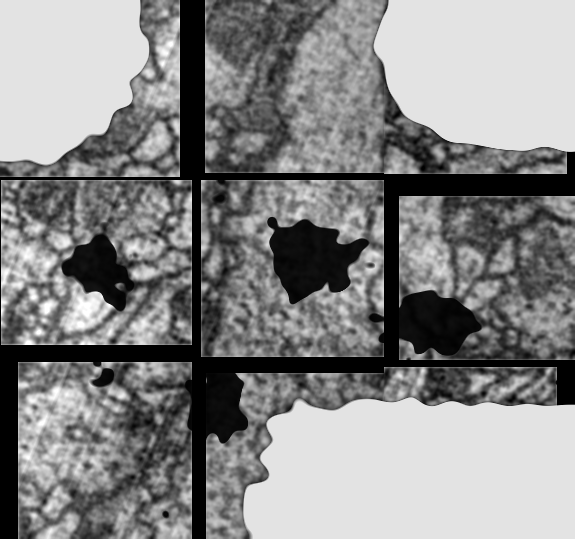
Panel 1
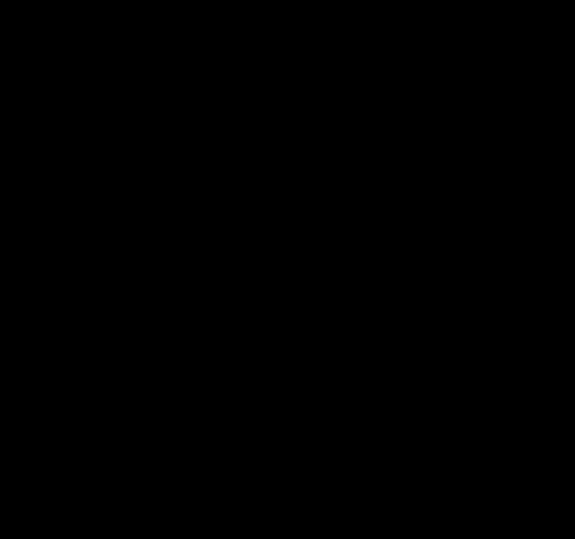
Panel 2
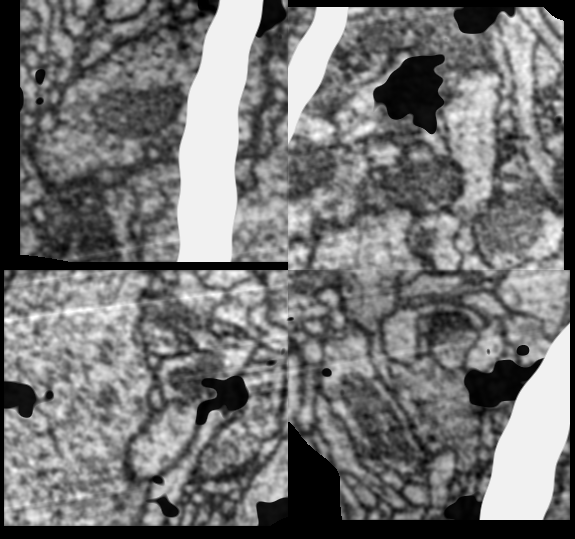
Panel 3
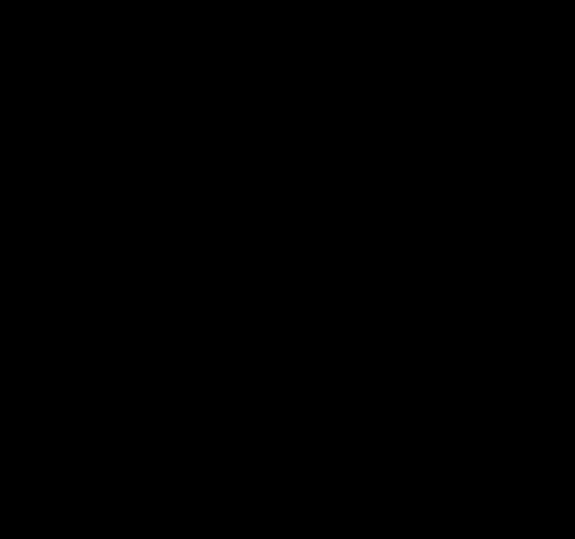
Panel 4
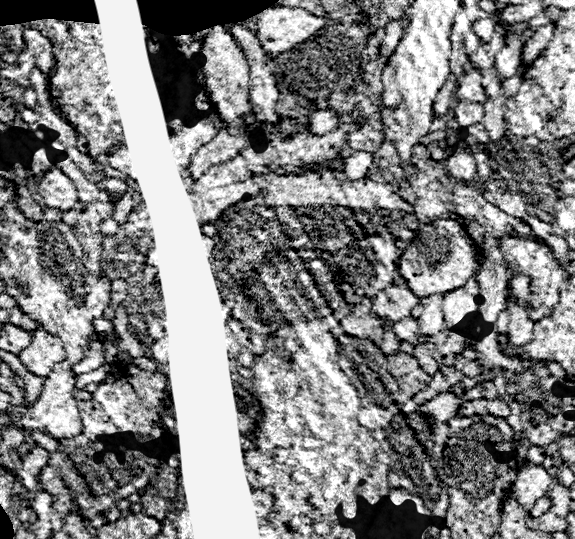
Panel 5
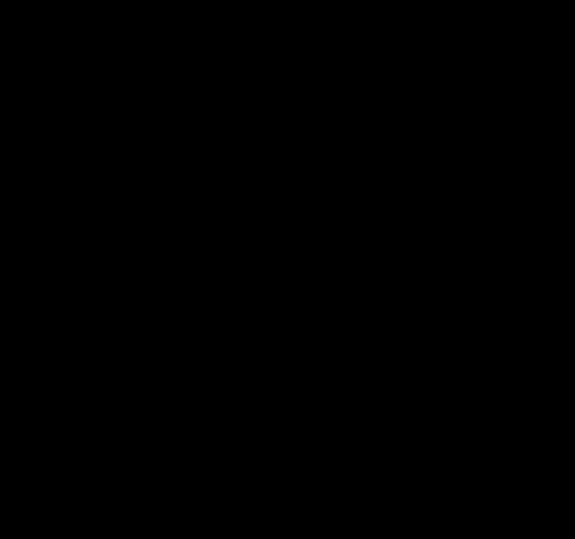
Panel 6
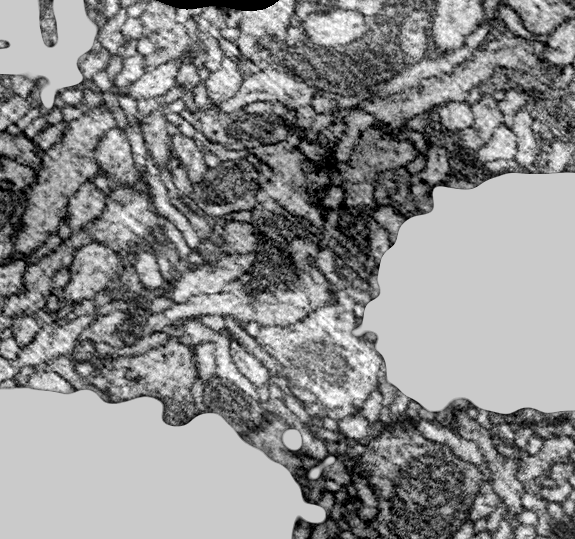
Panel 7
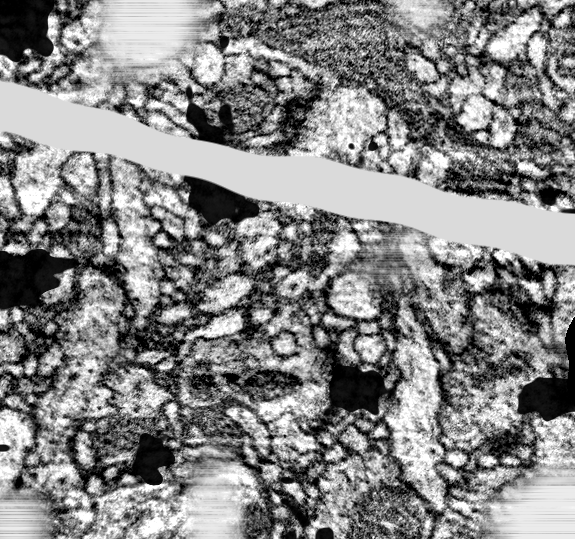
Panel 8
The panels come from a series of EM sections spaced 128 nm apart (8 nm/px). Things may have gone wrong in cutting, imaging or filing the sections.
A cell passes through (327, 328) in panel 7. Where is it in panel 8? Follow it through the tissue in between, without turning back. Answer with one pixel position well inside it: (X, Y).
(299, 385)

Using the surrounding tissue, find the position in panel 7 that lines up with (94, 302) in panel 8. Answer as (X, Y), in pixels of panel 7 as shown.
(130, 280)

